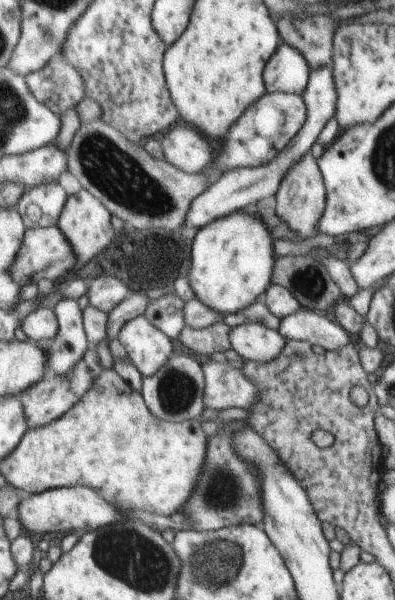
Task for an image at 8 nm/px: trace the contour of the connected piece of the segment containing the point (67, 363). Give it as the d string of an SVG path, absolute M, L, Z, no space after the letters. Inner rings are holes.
M67 299L54 307L58 322L55 338L43 343L48 352L47 371L66 377L89 348L89 341L84 329L82 310L77 301Z

